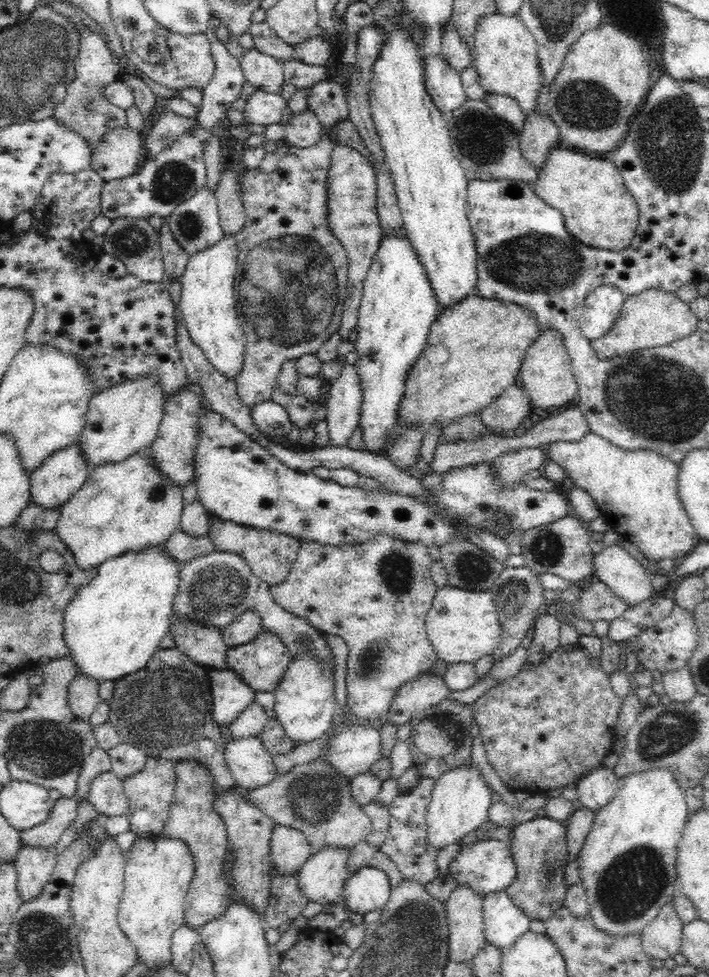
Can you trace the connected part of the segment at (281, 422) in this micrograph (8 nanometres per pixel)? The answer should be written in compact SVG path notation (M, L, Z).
M272 400L260 402L251 409L252 421L258 429L276 440L287 436L293 426L286 409Z

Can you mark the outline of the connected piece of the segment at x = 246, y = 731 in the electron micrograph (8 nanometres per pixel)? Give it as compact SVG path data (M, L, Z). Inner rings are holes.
M256 702L249 704L248 708L242 710L238 718L228 725L226 733L229 738L241 739L258 736L260 732L264 732L264 726L269 718L266 711Z

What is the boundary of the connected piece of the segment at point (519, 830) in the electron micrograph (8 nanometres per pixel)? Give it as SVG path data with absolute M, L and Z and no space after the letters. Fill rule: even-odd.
M534 817L521 823L513 830L511 852L517 869L517 876L506 892L512 901L526 911L526 915L545 921L551 913L564 906L569 886L566 884L565 869L568 859L568 832L564 822L554 818Z

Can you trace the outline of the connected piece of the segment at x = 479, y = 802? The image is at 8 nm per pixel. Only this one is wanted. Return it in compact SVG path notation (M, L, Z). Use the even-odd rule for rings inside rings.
M474 765L454 768L436 779L426 814L426 847L441 853L446 847L460 844L466 836L479 830L489 818L491 792Z

